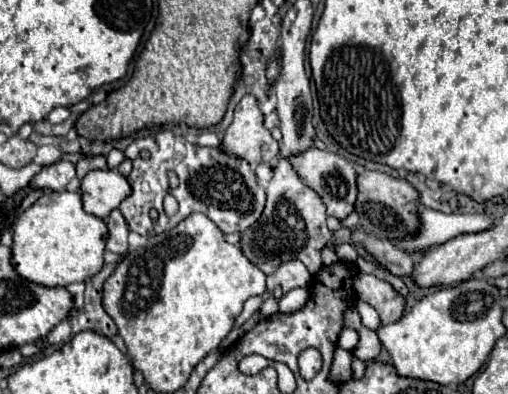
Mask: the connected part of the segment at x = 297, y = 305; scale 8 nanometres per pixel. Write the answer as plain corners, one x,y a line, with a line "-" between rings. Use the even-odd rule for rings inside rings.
292,289
284,297
280,297
280,313
292,313
306,305
308,289

